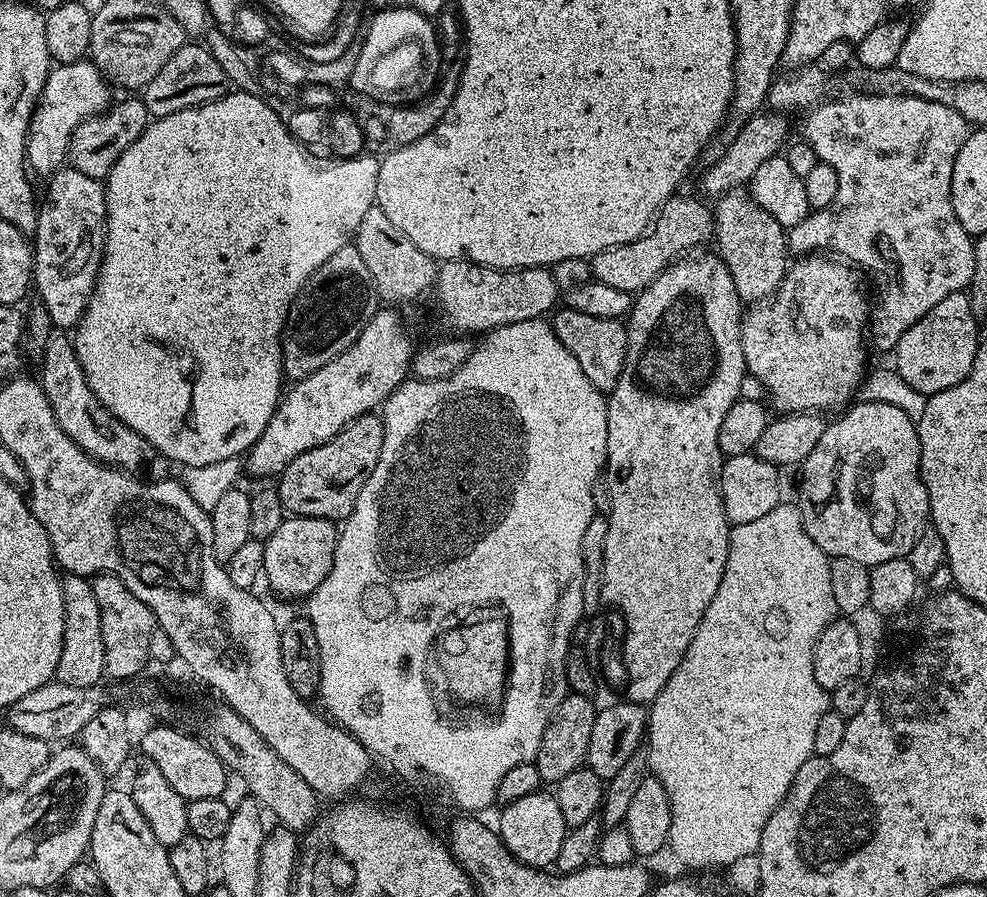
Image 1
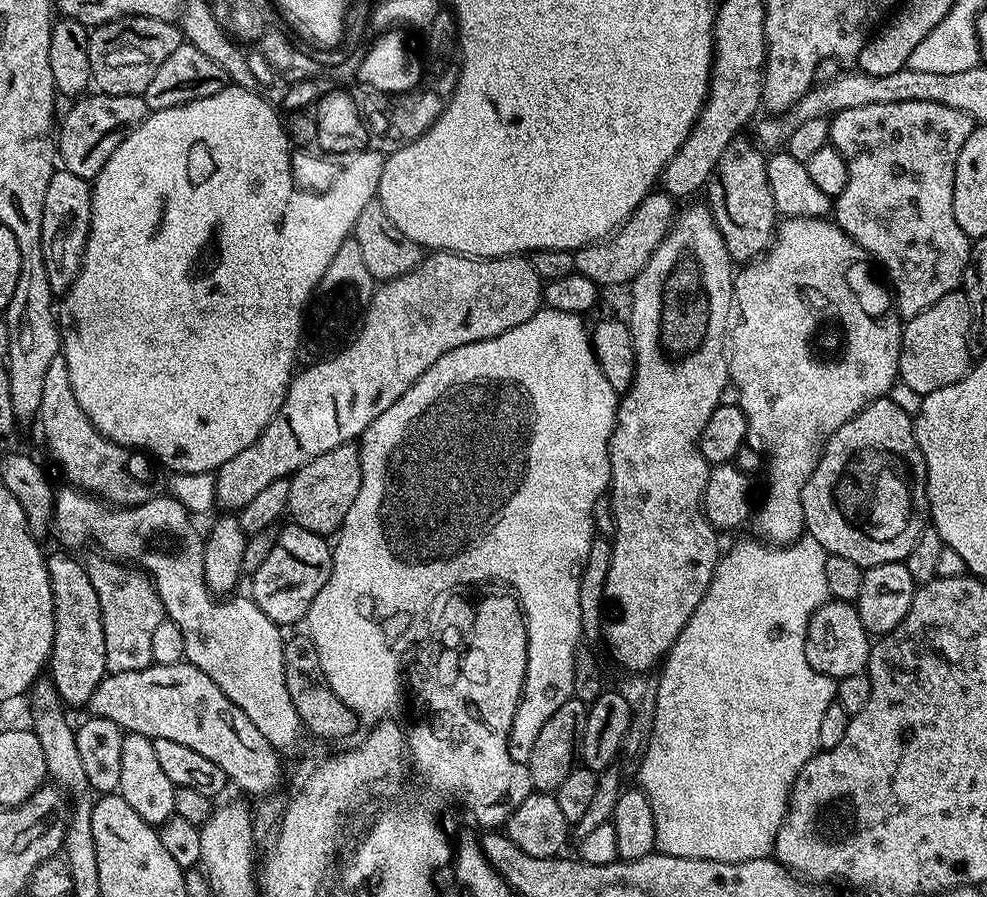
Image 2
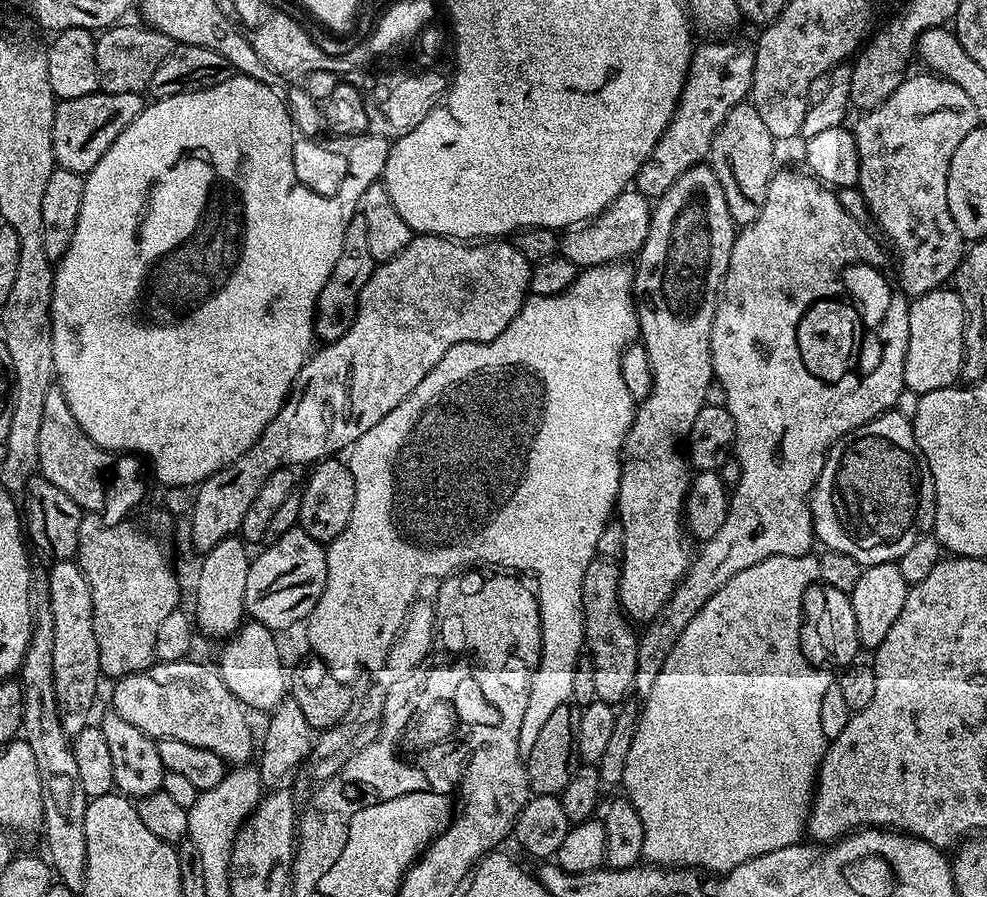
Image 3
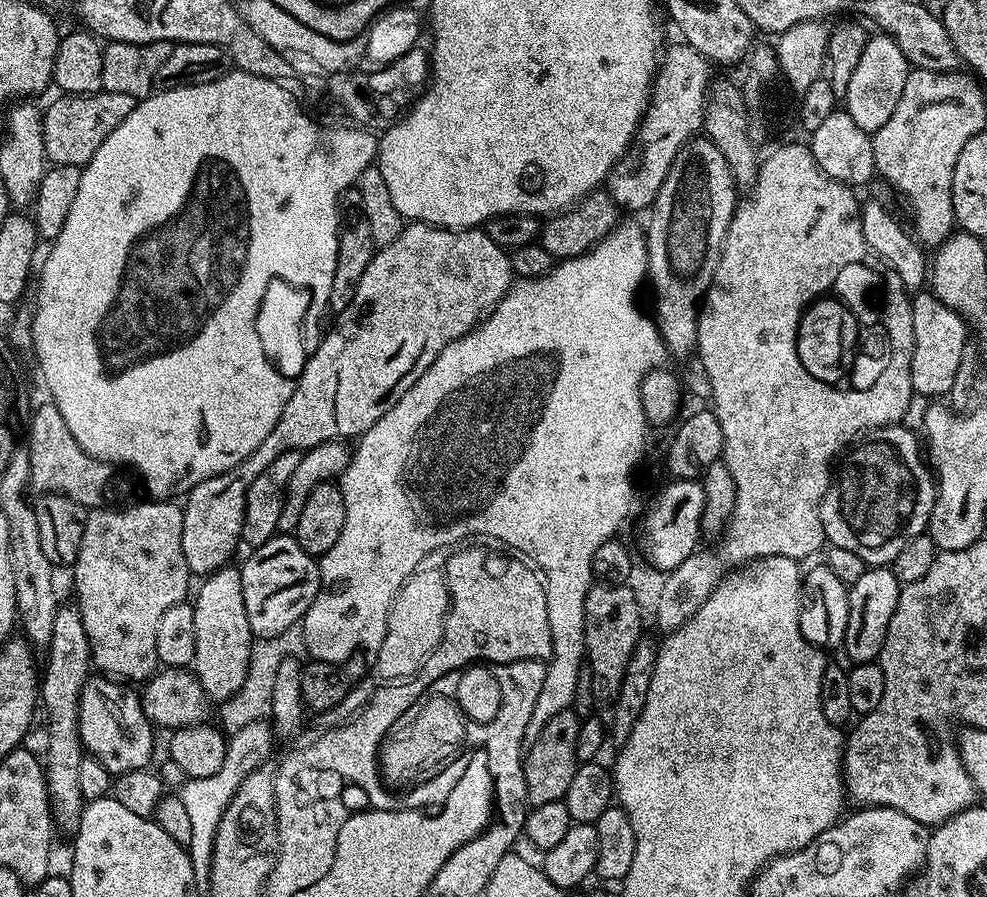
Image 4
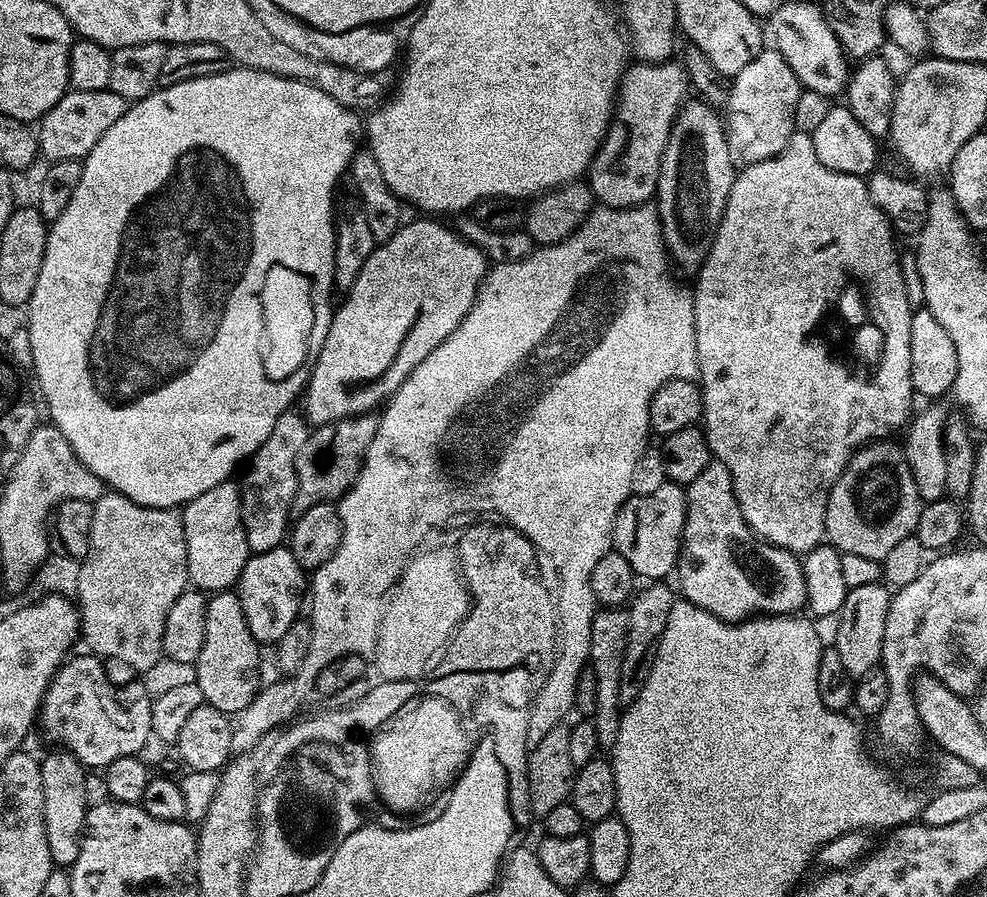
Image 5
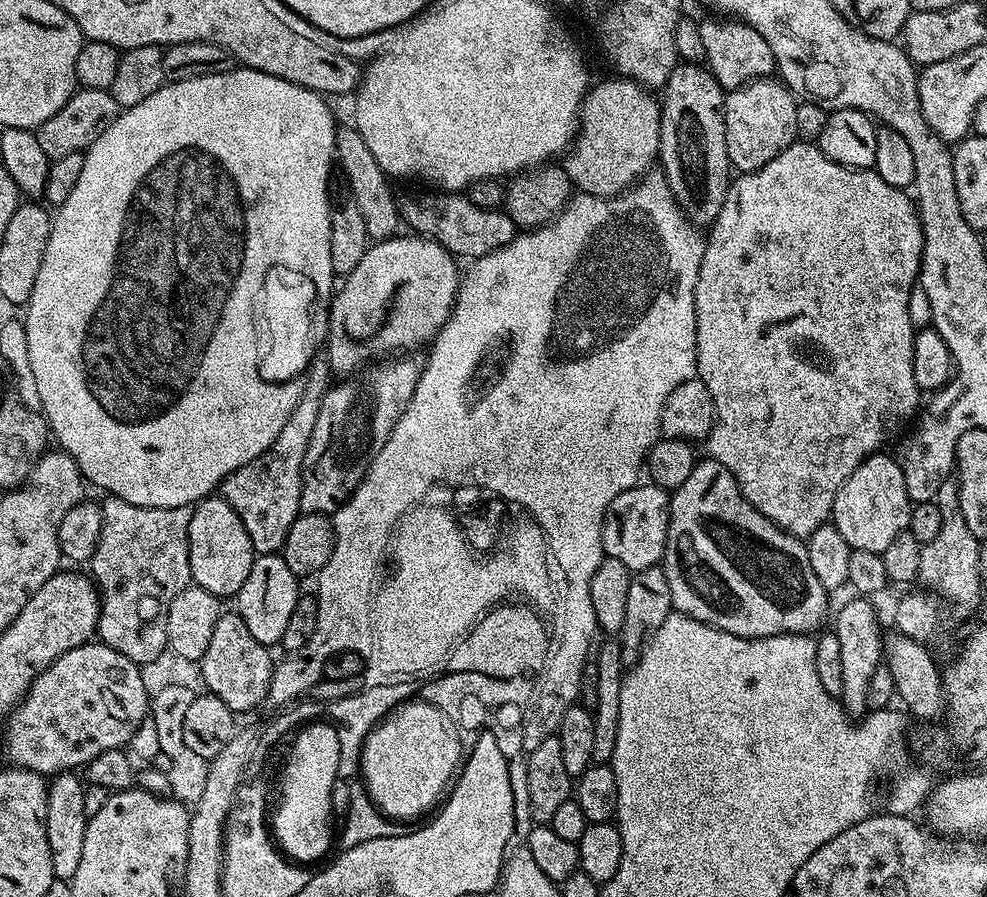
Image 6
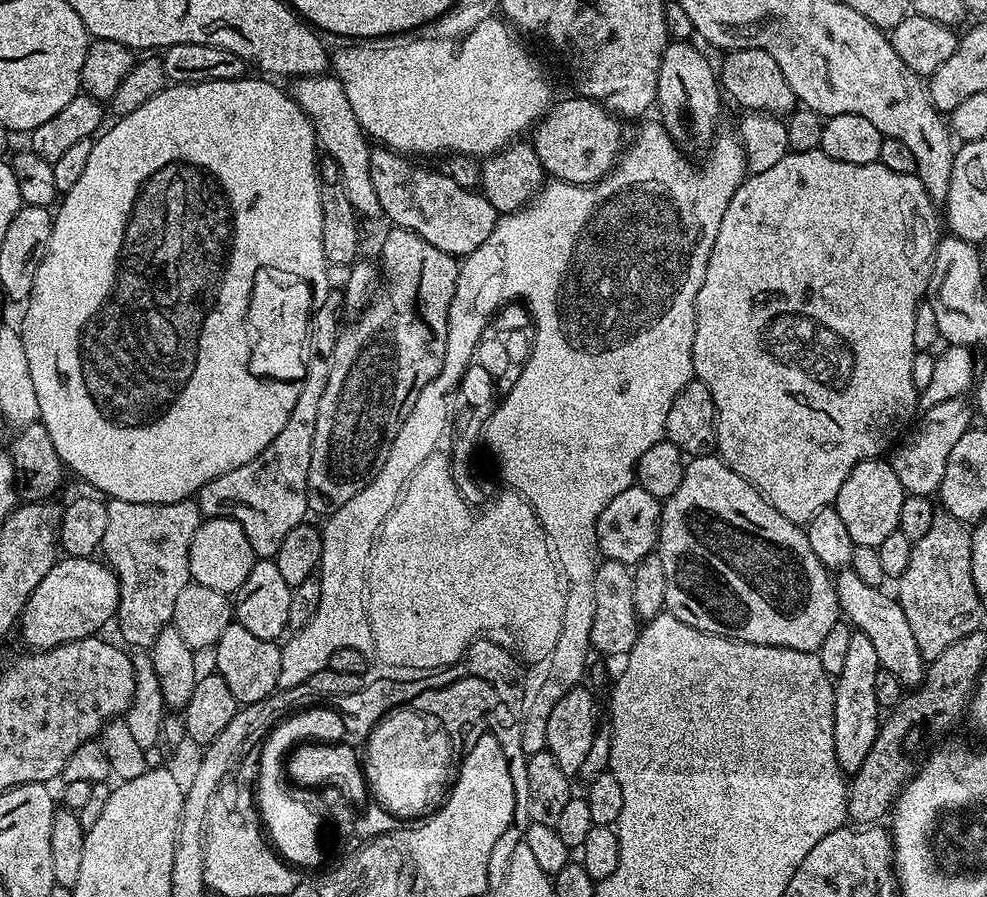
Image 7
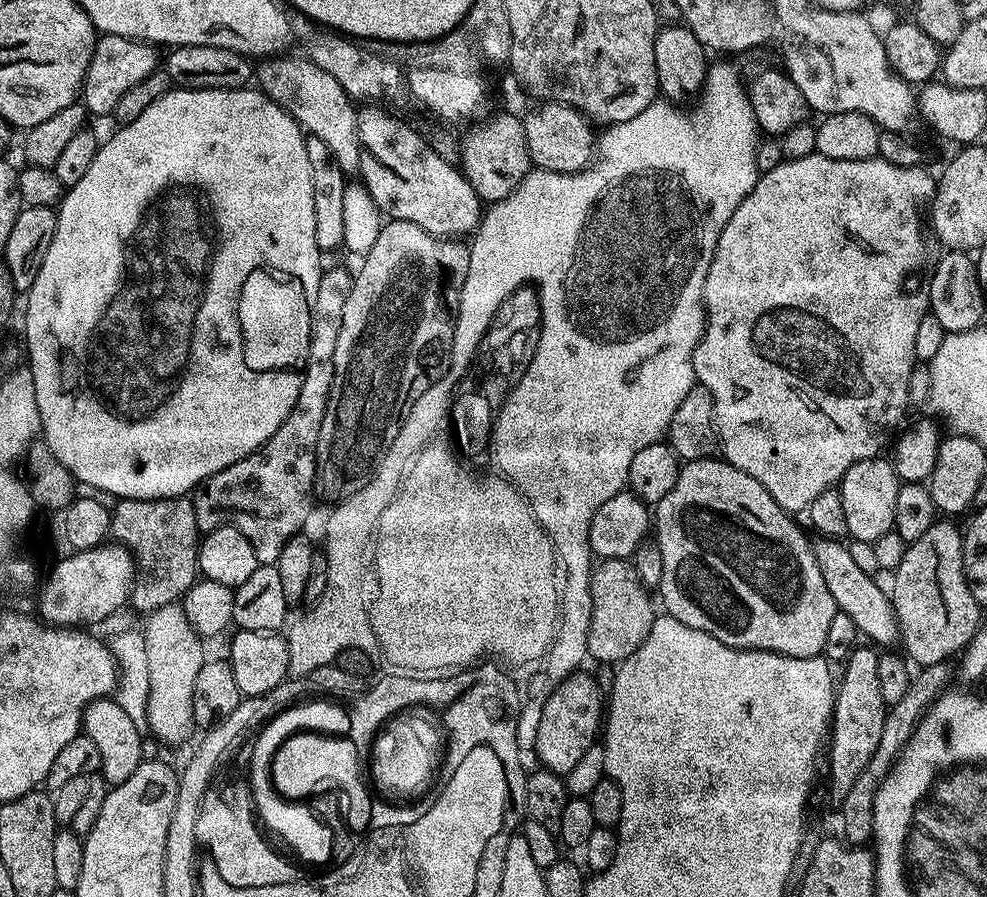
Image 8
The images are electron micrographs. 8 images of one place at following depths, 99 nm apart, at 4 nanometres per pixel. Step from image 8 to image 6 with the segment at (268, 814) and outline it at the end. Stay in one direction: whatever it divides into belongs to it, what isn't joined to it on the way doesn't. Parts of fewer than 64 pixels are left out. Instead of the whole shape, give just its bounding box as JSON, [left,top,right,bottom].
[278,726,342,858]

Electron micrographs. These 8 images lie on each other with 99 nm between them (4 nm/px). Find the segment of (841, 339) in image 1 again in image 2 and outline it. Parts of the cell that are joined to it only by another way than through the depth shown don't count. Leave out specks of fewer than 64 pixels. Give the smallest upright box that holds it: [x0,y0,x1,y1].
[728,217,904,546]

